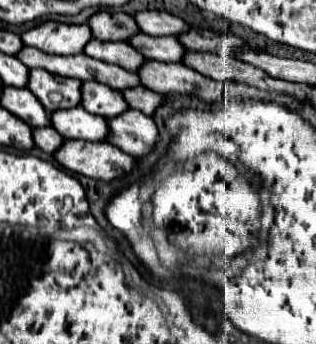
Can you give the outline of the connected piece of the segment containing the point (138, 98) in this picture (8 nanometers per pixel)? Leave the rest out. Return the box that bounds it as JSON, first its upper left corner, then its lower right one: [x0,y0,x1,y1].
[120,85,164,115]

